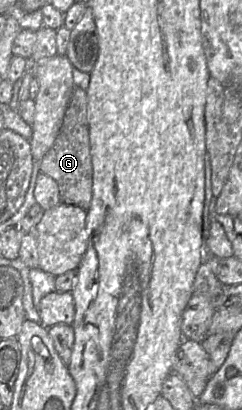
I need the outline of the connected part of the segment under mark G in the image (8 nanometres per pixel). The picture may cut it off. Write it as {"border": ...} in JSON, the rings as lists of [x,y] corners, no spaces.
{"border":[[[74,86],[61,128],[52,147],[39,162],[38,168],[40,172],[56,181],[61,202],[85,210],[89,208],[92,199],[93,170],[87,121],[87,95],[82,88]]]}

